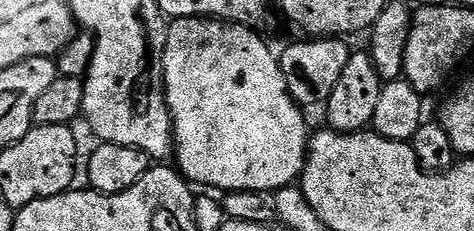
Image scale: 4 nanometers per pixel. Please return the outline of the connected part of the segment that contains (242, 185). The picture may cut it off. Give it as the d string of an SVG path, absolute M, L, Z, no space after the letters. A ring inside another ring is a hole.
M210 17L170 20L163 50L163 93L167 97L167 107L171 110L171 129L175 132L173 159L183 178L192 184L204 183L207 186L204 188L214 189L219 193L233 191L274 193L283 187L292 186L302 176L309 150L309 130L307 131L307 119L303 116L306 114L304 108L300 107L289 93L283 71L279 68L279 55L271 52L270 45L259 34L258 30L246 27L244 23L229 23Z

